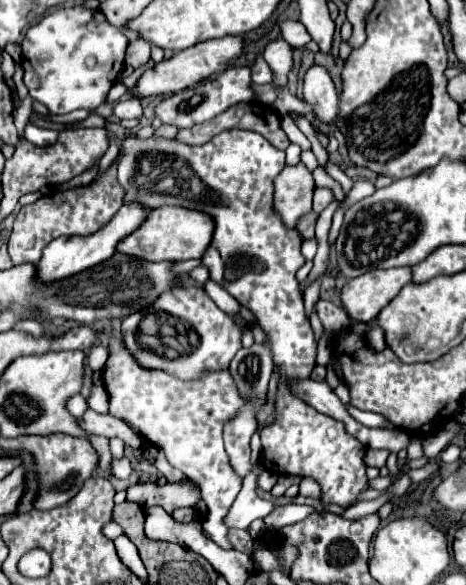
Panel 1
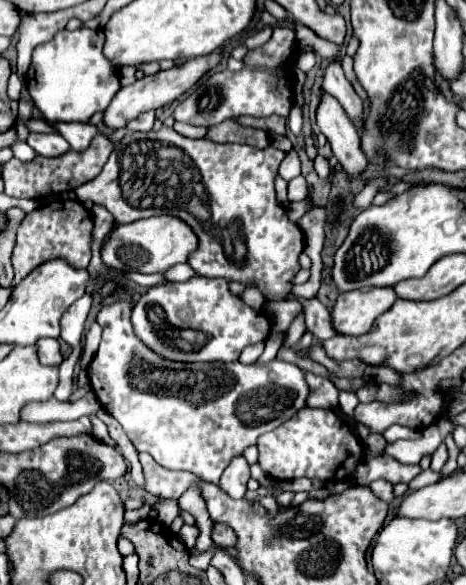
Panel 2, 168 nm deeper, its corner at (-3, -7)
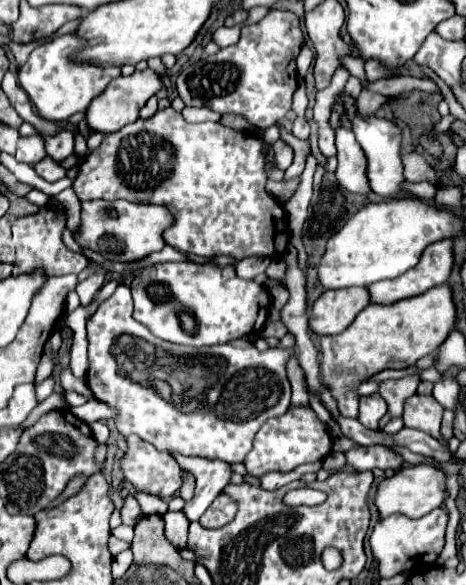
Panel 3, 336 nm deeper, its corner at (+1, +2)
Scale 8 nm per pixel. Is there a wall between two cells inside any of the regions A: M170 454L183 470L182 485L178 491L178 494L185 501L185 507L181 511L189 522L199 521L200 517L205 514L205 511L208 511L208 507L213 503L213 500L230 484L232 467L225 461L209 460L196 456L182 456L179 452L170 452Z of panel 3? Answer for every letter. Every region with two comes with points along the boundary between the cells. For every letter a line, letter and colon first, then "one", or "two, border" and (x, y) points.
A: two, border (183, 471), (185, 469), (188, 470), (195, 479), (192, 495), (185, 501)

